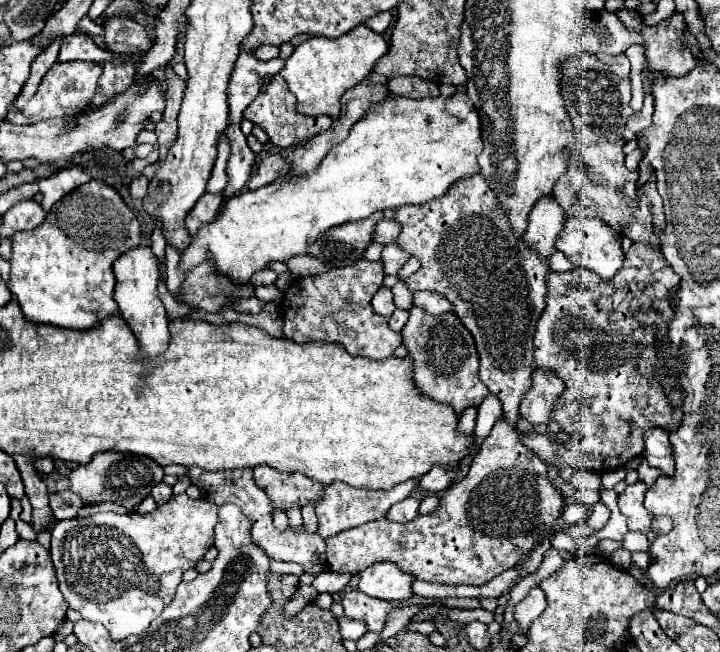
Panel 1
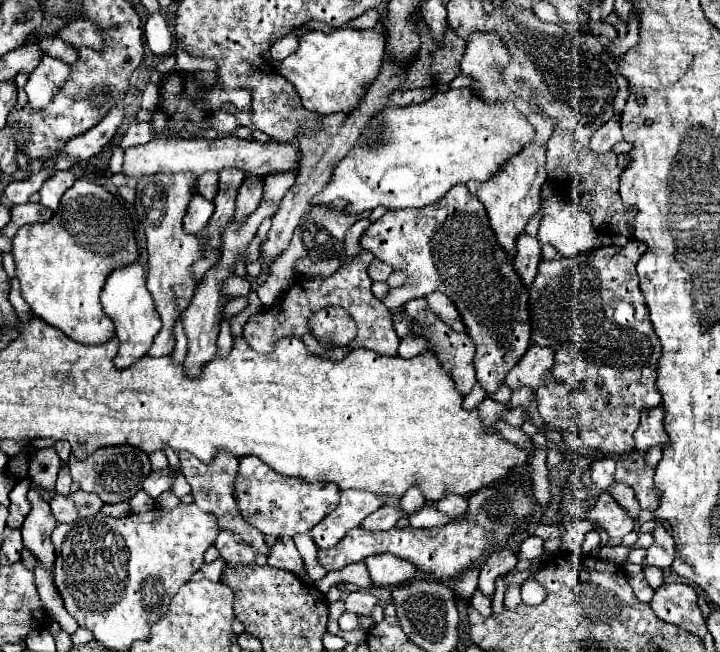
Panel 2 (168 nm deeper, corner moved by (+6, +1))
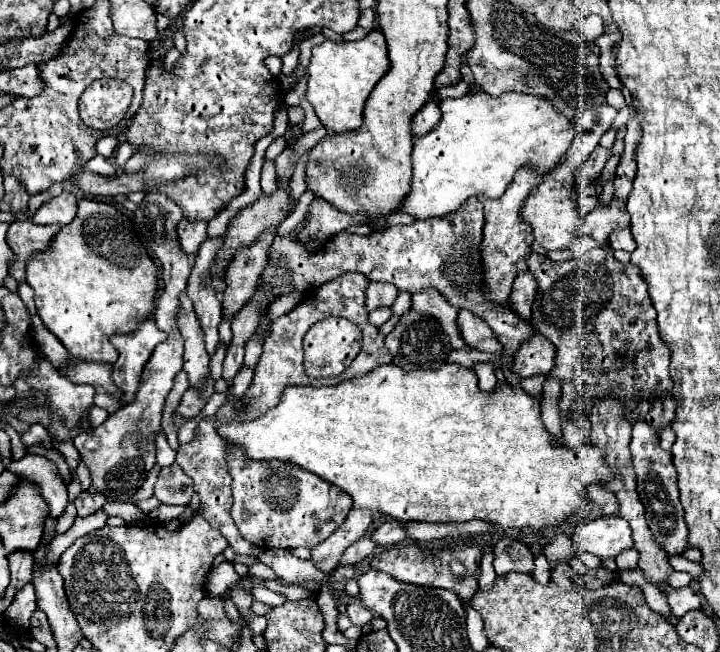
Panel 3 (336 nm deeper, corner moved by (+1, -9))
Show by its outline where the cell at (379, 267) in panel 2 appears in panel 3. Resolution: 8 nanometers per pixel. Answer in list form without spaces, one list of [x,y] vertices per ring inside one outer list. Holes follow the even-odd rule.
[[[372,281],[368,285],[366,293],[366,309],[374,311],[378,307],[390,307],[398,295],[398,289],[392,283],[376,283]]]

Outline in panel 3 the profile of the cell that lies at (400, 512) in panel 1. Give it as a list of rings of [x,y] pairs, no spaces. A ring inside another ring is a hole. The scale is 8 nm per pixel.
[[[364,535],[362,539],[358,539],[356,543],[352,543],[352,545],[344,551],[344,555],[342,555],[342,559],[340,559],[338,565],[358,563],[358,561],[362,561],[364,557],[368,557],[374,549],[376,549],[376,543],[374,543],[368,535]]]

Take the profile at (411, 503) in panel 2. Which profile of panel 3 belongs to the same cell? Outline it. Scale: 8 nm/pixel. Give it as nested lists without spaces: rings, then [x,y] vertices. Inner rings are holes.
[[[388,521],[388,523],[382,523],[380,527],[376,527],[376,529],[372,531],[370,537],[374,537],[376,545],[382,545],[382,547],[386,547],[386,545],[396,545],[396,543],[400,543],[400,541],[406,539],[406,531],[402,529],[406,523],[407,522],[404,521]]]

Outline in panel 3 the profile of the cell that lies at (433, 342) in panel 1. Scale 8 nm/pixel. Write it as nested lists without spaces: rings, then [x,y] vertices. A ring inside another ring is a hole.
[[[422,289],[422,291],[412,293],[412,309],[434,315],[442,323],[442,329],[446,329],[450,343],[454,343],[456,349],[466,347],[466,343],[458,335],[458,327],[456,327],[458,309],[454,305],[450,305],[436,289]]]

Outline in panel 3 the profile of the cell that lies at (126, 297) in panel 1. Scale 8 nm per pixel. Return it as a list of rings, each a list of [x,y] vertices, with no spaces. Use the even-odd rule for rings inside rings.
[[[146,319],[138,331],[130,335],[118,335],[112,337],[112,345],[118,349],[120,357],[114,363],[112,369],[112,381],[122,393],[122,403],[132,403],[138,391],[140,373],[150,359],[154,347],[162,341],[166,341],[166,333],[156,327],[152,319]]]

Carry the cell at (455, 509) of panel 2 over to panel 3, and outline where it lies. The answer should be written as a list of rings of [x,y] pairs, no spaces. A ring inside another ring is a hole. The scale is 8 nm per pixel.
[[[502,537],[496,545],[494,545],[494,571],[500,573],[510,573],[510,571],[520,571],[520,573],[528,573],[532,575],[534,569],[534,555],[530,553],[530,549],[516,541],[516,539],[508,539]]]

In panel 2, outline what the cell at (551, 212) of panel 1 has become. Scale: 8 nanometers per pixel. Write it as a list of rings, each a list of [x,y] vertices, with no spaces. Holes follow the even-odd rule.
[[[525,231],[517,239],[517,257],[515,257],[515,267],[525,285],[533,283],[533,277],[537,273],[537,265],[543,259],[541,255],[541,243],[537,237],[527,235]]]

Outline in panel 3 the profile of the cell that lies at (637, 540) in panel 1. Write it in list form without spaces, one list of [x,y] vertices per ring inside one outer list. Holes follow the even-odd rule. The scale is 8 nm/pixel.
[[[670,585],[664,587],[666,589],[666,599],[674,611],[676,617],[682,617],[688,611],[696,611],[702,609],[702,601],[700,595],[692,589],[692,587],[682,587],[682,589],[672,589]]]

